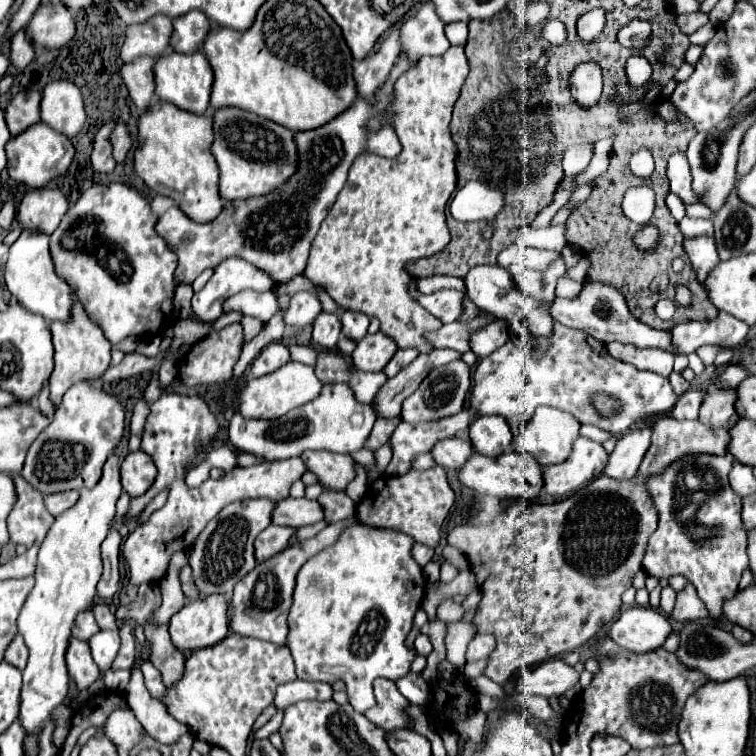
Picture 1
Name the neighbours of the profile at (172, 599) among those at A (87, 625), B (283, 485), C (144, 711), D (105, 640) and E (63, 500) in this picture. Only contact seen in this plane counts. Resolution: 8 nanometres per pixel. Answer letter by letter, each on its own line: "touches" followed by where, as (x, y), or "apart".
A: apart
B: touches (169, 561)
C: apart
D: apart
E: apart

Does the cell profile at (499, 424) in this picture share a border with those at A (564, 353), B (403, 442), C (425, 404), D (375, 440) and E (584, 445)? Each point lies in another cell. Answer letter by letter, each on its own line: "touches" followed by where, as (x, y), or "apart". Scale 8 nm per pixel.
A: touches (491, 414)
B: touches (470, 424)
C: apart
D: apart
E: apart

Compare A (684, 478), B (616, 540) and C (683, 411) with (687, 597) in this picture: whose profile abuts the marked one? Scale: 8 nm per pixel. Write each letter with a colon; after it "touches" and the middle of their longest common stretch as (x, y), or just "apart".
A: touches (700, 599)
B: apart
C: apart

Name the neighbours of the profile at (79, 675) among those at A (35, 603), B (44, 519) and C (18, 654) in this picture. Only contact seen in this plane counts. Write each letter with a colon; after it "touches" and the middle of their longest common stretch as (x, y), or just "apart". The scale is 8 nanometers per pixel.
A: touches (65, 658)
B: apart
C: apart

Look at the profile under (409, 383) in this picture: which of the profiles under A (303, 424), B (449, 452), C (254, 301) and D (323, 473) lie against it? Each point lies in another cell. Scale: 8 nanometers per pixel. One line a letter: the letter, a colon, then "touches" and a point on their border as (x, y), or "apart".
A: touches (373, 410)
B: apart
C: apart
D: apart

